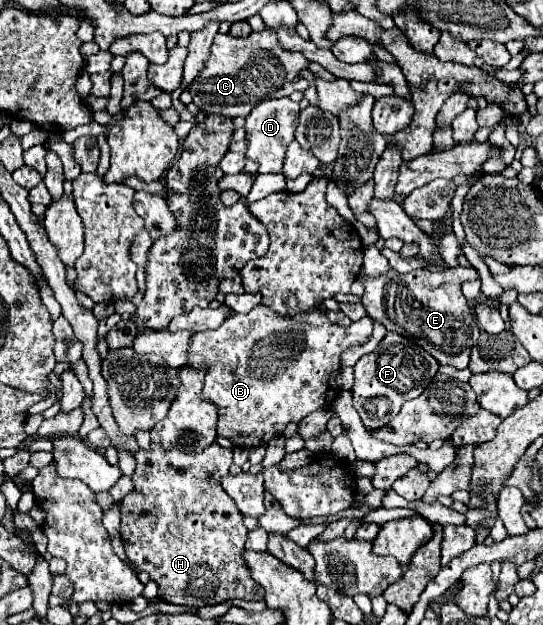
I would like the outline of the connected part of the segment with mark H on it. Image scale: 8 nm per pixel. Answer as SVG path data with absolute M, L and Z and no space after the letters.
M152 442L150 450L140 448L136 452L136 462L136 472L132 474L134 490L120 502L120 534L128 560L140 570L146 570L158 584L158 598L170 604L196 608L222 604L234 598L264 600L264 588L250 578L242 560L248 532L242 524L242 514L220 484L232 464L232 450L212 442L200 454L184 454L180 450L164 450L160 444Z

